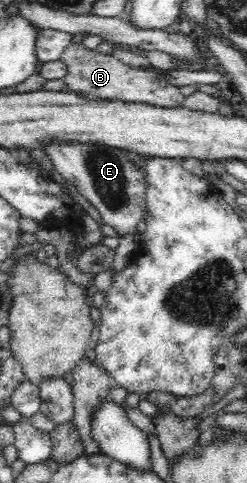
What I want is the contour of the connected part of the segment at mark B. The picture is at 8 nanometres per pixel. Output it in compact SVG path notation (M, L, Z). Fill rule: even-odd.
M71 43L61 54L68 71L63 79L67 91L83 97L103 100L122 100L125 103L145 103L161 108L185 108L185 99L179 86L167 83L165 73L157 68L132 67L113 55L89 50L80 43Z

